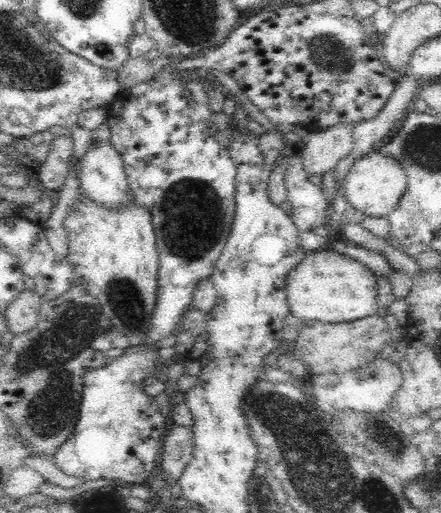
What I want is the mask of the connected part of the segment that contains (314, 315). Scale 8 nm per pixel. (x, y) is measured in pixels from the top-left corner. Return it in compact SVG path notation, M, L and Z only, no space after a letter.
M322 248L320 251L307 251L304 258L288 273L285 289L289 312L302 320L343 323L381 312L377 303L378 278L366 265L348 256L326 248Z

